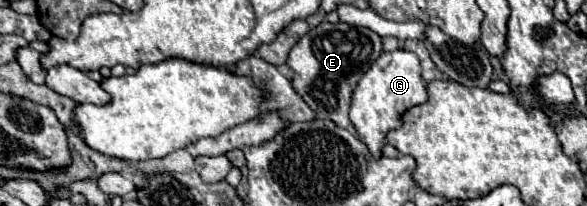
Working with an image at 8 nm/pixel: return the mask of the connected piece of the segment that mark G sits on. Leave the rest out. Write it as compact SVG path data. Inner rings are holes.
M398 47L396 51L382 51L382 55L372 63L370 71L366 71L366 75L358 81L352 93L350 119L368 149L374 155L380 155L386 143L386 133L400 127L400 113L412 105L424 103L426 99L428 91L422 79L422 67L418 57L412 51L402 51L402 47Z

